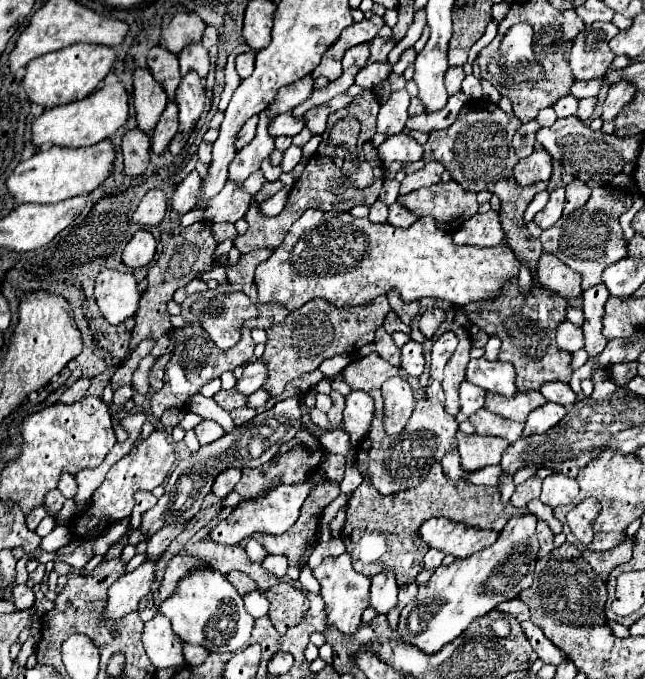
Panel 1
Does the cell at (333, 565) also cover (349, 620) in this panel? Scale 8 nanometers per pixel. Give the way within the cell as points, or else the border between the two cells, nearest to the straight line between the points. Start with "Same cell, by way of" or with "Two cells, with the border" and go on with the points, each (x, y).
Same cell, by way of (341, 593)

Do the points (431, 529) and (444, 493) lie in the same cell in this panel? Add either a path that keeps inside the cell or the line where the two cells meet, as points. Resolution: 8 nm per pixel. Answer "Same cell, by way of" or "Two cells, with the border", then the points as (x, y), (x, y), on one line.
Two cells, with the border (429, 549), (424, 544), (424, 541), (417, 537), (417, 531), (420, 529), (421, 523), (430, 518), (447, 518), (466, 526), (495, 530), (499, 533)

